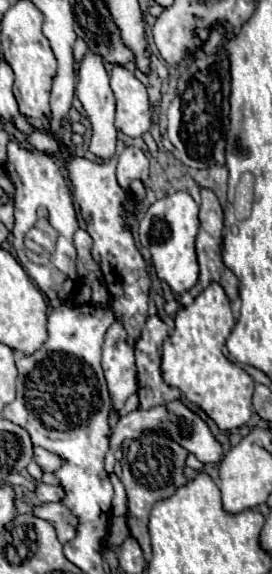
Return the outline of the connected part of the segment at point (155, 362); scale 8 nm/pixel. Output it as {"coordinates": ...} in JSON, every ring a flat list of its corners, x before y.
{"coordinates":[[158,315,148,317,134,349,138,367,138,395,142,409,150,409,166,401,180,399,180,391,166,385,160,371,162,343,166,339,168,339,168,325]]}

